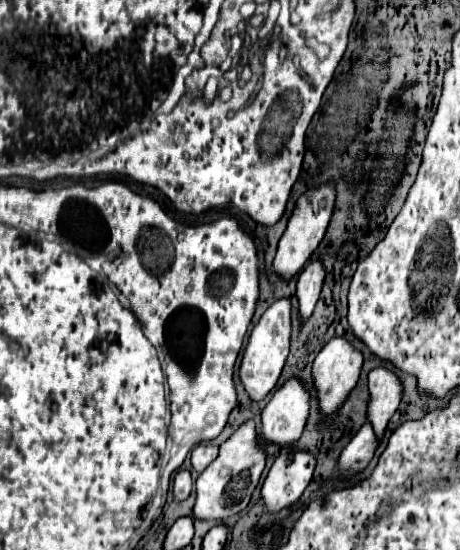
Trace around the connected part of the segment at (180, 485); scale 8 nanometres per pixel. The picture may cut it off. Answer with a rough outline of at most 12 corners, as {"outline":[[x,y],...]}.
{"outline":[[179,470],[173,480],[173,494],[185,500],[191,494],[191,472]]}

